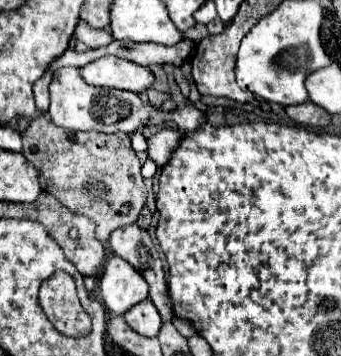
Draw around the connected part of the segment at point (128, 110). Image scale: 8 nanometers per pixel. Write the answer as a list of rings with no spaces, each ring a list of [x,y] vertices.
[[[77,67],[59,69],[53,77],[49,91],[51,91],[51,107],[47,113],[49,113],[51,121],[63,129],[97,129],[103,133],[123,131],[123,133],[131,135],[137,129],[157,127],[167,121],[173,121],[173,123],[181,125],[183,133],[187,133],[187,131],[197,129],[201,123],[205,123],[205,115],[201,111],[197,111],[197,107],[193,107],[193,105],[187,105],[187,107],[175,109],[175,111],[163,111],[159,107],[153,107],[149,101],[143,101],[137,93],[87,85],[83,81],[83,77],[79,75]]]

